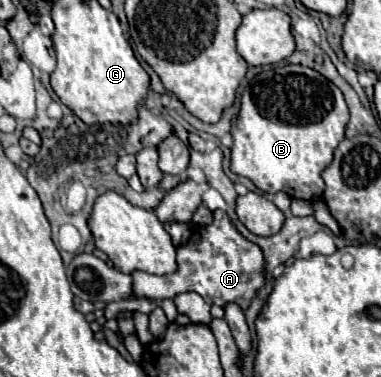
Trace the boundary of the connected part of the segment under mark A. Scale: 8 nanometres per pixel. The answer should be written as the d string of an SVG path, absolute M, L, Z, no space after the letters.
M224 210L214 212L214 220L208 226L202 226L192 232L190 240L176 250L176 272L154 276L148 272L134 270L132 276L132 296L134 298L152 298L164 300L174 298L180 292L198 292L208 304L226 306L226 302L238 302L242 310L248 308L250 300L256 296L256 290L264 284L264 256L262 250L248 242L230 222Z

